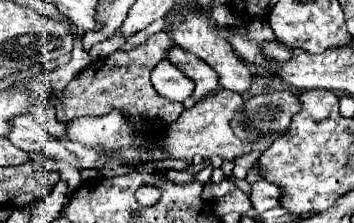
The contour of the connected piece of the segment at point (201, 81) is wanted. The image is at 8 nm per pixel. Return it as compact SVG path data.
M171 46L169 54L167 54L169 62L175 64L185 76L189 76L195 82L195 92L193 98L201 100L205 94L209 94L213 88L217 88L217 72L213 72L213 68L209 68L209 64L205 64L201 58L191 56L191 52L183 50L181 46Z

